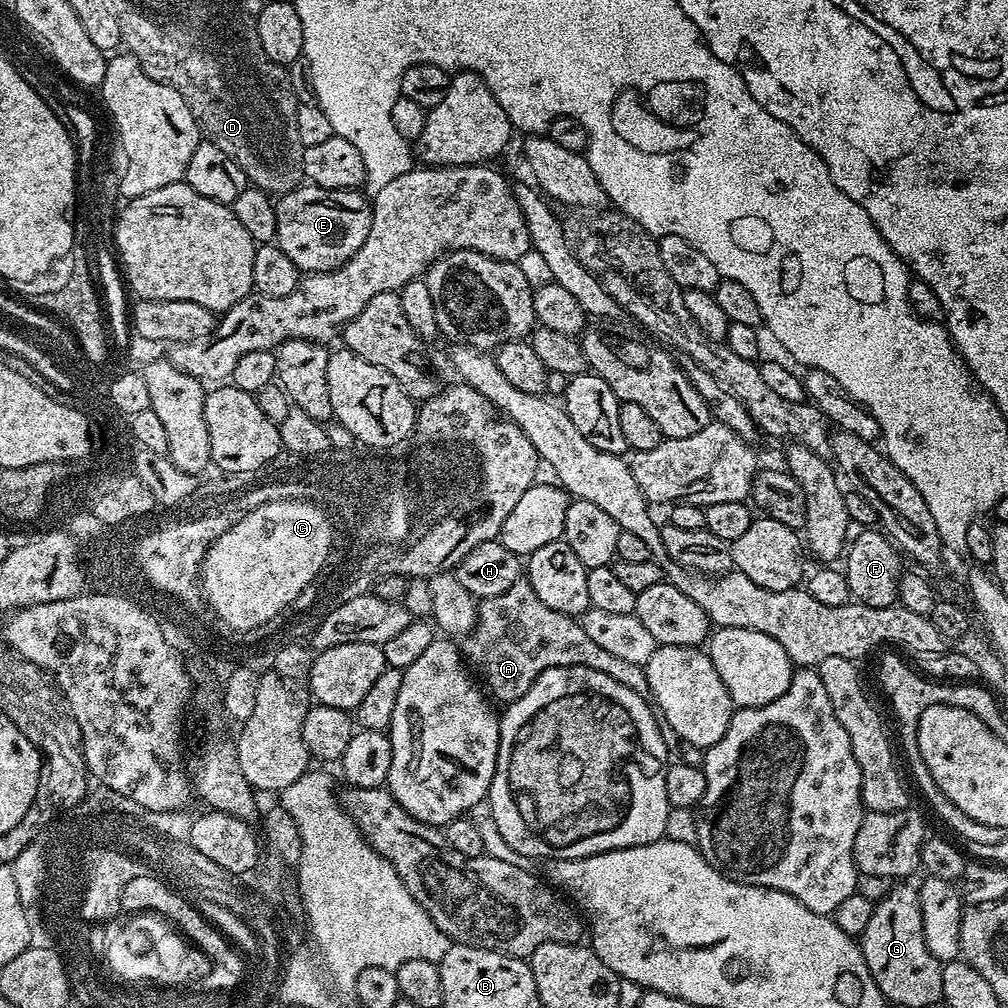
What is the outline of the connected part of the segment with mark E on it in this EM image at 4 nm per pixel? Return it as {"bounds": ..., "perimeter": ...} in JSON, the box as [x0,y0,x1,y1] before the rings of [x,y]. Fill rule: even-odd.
{"bounds":[275,182,372,274],"perimeter":[[[308,182],[303,186],[281,195],[275,201],[276,206],[276,239],[275,243],[282,250],[282,254],[286,254],[286,258],[290,258],[290,262],[294,262],[294,266],[298,266],[301,273],[311,274],[314,272],[335,272],[337,268],[341,268],[349,258],[362,246],[362,242],[366,242],[366,234],[370,234],[370,222],[372,221],[372,201],[363,191],[347,188],[346,190],[326,190],[319,188],[318,185]]]}

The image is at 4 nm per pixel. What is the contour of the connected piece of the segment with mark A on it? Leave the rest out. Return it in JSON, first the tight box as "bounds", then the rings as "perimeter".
{"bounds":[462,578,652,701],"perimeter":[[[527,578],[514,582],[514,586],[506,590],[506,594],[479,601],[476,627],[463,641],[462,655],[471,671],[482,681],[483,687],[500,700],[523,701],[526,690],[534,687],[540,672],[547,668],[569,668],[575,664],[605,672],[610,678],[614,678],[616,684],[634,690],[638,698],[652,700],[650,682],[641,665],[625,662],[615,654],[602,650],[602,646],[590,642],[579,619],[558,610],[550,610],[550,606],[546,606],[542,598],[534,594]]]}

